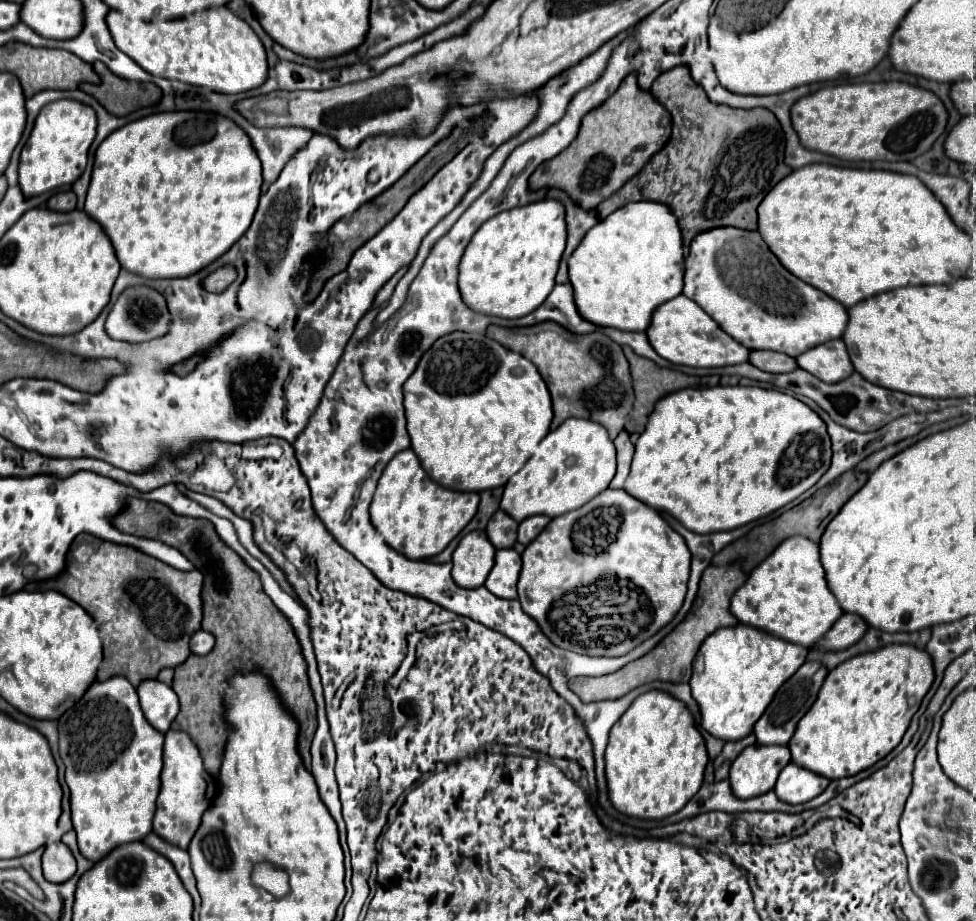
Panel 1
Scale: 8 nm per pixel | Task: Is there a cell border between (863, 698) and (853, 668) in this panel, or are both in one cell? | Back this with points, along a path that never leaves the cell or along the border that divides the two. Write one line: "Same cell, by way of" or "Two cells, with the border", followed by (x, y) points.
Same cell, by way of (861, 692), (850, 684)

